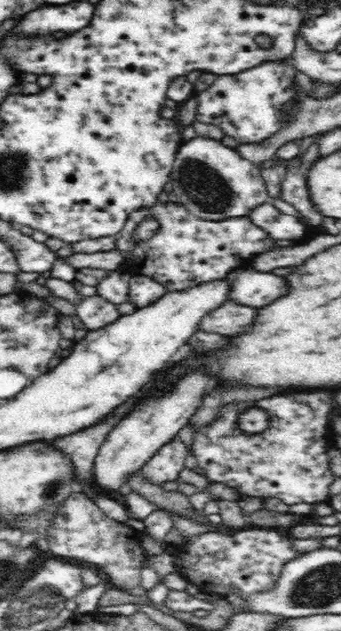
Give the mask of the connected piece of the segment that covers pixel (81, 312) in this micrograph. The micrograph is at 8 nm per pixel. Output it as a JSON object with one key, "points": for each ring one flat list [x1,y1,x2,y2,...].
{"points":[[98,294,82,297,75,304,75,313,88,331,100,329,121,316,116,310,116,304,106,301]]}

